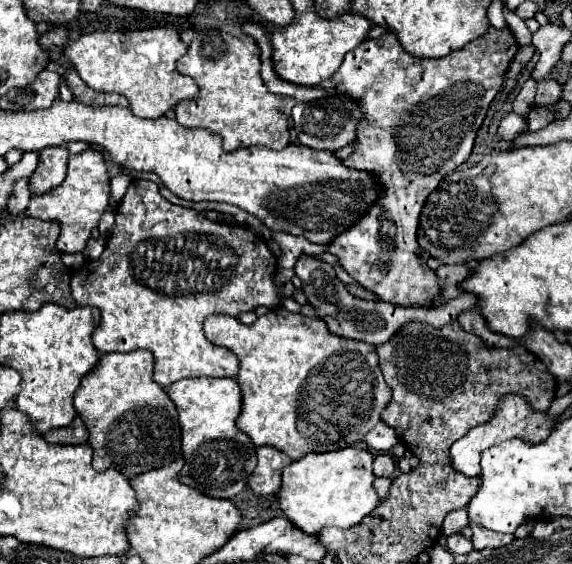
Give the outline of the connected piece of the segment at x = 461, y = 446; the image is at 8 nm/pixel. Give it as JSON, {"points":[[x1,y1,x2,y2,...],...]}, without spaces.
{"points":[[505,394,499,400,495,416,489,422,475,426,467,436,463,436,461,440,457,440,451,446,451,466,455,470,463,472,465,476,479,476,481,474,479,458,485,448,491,448,493,444,499,444,499,442,511,440,511,438,521,438,525,442,541,442,543,438,547,438,551,434,553,428,555,428,555,418,549,418,547,412,533,410,531,404,519,394]]}

